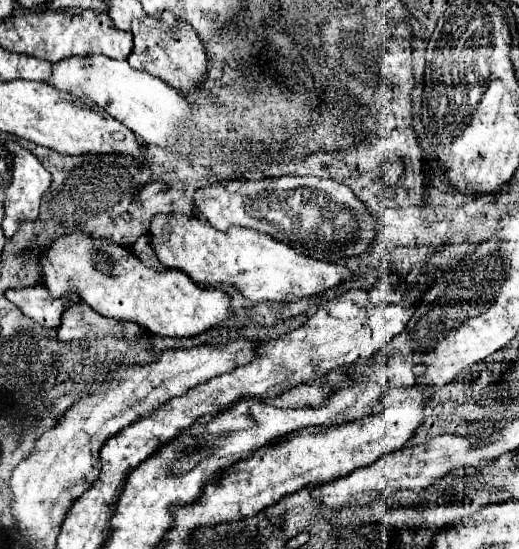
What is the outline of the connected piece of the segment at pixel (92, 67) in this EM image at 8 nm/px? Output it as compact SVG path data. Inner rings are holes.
M100 54L64 58L62 62L52 64L52 76L46 82L70 96L92 102L122 122L128 130L132 130L138 140L162 148L178 140L180 122L190 116L186 100L172 86L142 70L132 68L126 60L112 60Z

